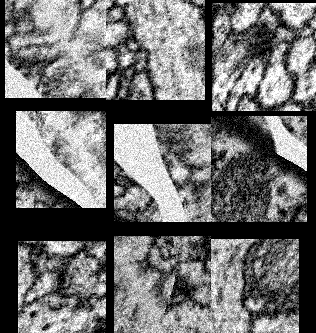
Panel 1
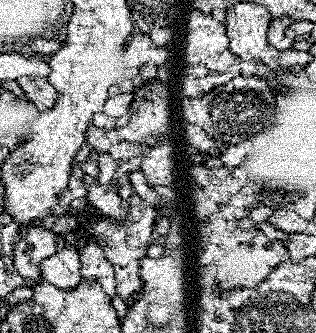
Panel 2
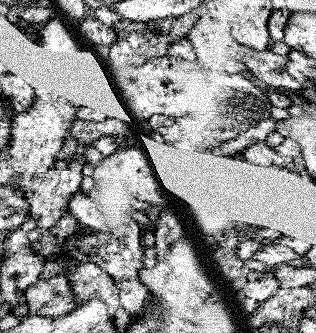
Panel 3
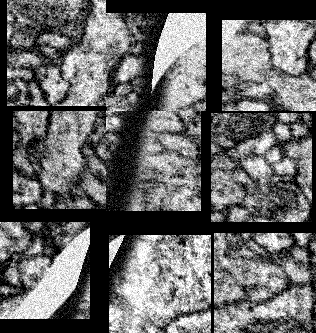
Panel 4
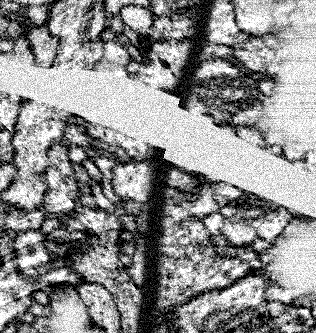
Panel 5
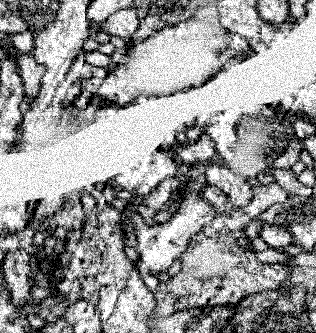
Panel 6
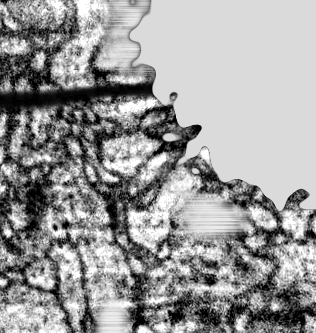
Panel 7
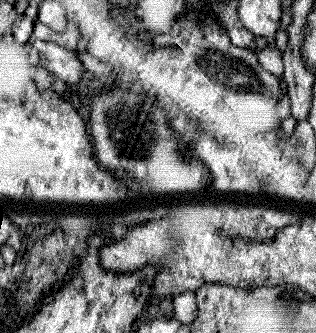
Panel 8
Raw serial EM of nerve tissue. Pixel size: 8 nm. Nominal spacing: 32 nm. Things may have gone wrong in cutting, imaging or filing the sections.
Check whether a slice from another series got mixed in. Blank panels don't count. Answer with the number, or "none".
8

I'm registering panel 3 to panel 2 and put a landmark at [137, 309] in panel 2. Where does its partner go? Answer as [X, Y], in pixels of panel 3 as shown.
[138, 316]

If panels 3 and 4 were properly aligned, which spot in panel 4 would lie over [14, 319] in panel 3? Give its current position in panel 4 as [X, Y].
[5, 288]

